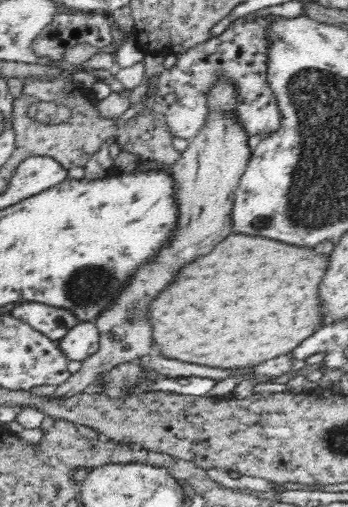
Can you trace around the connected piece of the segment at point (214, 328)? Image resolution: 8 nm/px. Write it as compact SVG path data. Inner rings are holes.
M230 234L210 254L184 266L178 278L149 307L154 345L161 346L166 358L223 370L254 368L261 362L289 354L323 325L318 286L328 262L328 256L316 254L310 248Z

